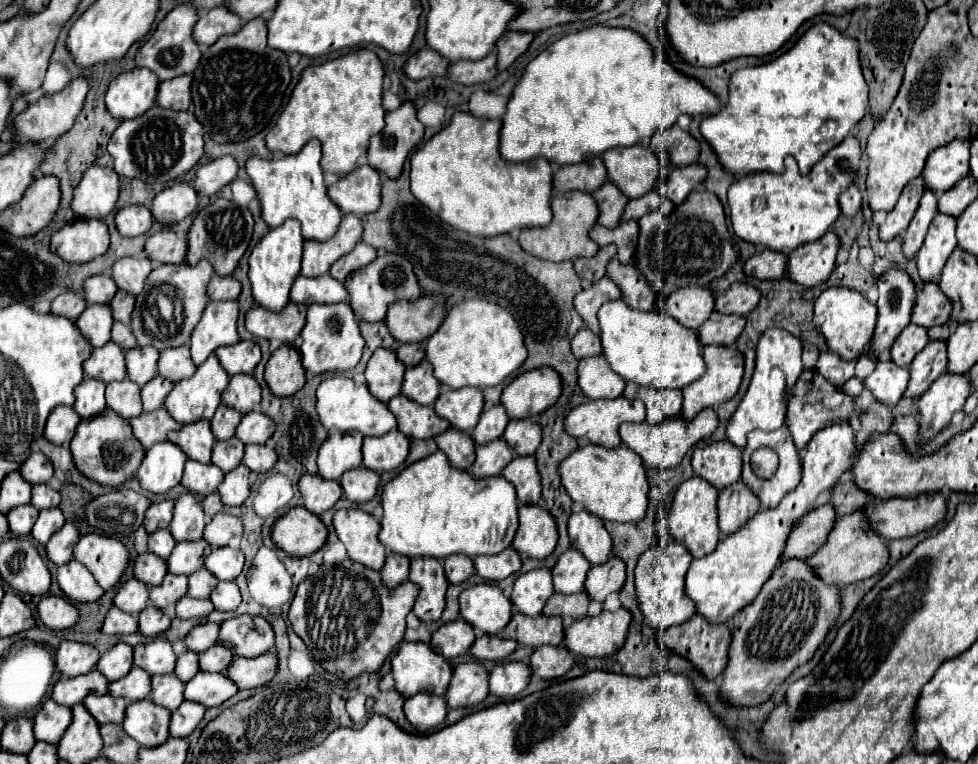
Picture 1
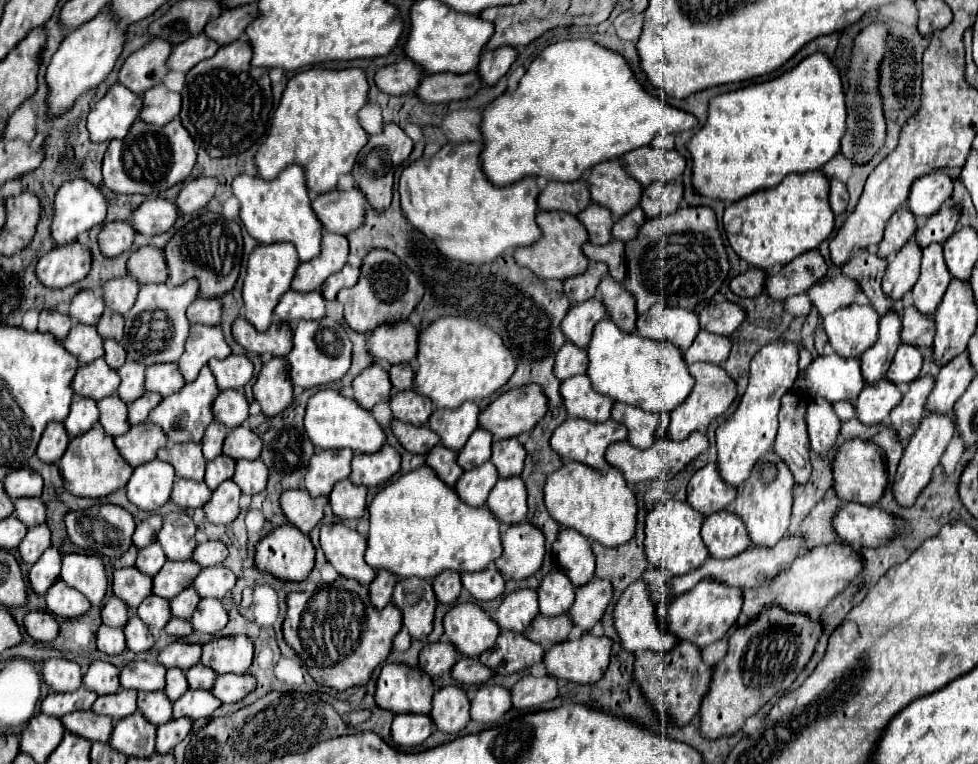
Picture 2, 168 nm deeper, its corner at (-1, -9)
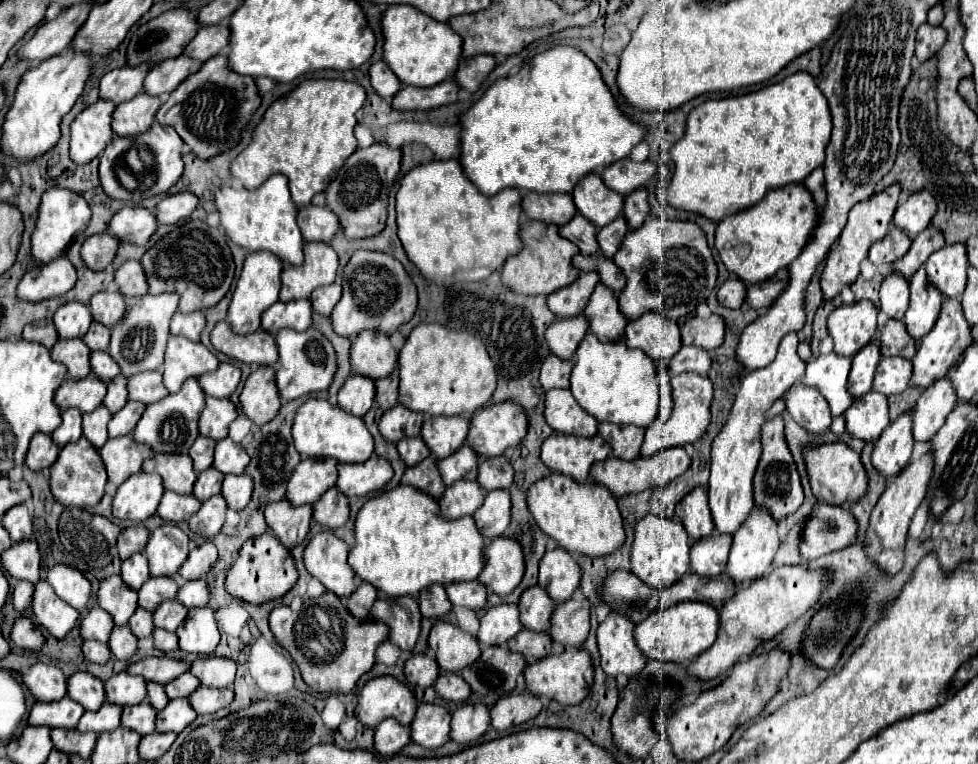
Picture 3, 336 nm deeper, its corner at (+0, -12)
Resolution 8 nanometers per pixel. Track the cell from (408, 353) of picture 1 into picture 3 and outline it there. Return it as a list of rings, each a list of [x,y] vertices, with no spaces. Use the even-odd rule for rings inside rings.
[[[397,370],[393,374],[389,374],[387,378],[375,380],[375,386],[377,386],[375,402],[383,410],[389,410],[399,402],[399,372]]]

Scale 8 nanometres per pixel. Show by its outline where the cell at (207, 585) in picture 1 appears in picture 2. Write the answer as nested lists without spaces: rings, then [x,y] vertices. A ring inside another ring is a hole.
[[[184,589],[184,593],[176,595],[174,599],[170,599],[170,613],[178,619],[188,619],[192,615],[192,609],[196,609],[200,597],[196,597],[196,591]]]

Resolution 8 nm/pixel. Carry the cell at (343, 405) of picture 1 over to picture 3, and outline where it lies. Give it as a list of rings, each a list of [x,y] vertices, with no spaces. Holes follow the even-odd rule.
[[[309,398],[293,420],[293,442],[303,458],[337,458],[339,462],[365,462],[373,454],[373,436],[365,422],[323,398]]]

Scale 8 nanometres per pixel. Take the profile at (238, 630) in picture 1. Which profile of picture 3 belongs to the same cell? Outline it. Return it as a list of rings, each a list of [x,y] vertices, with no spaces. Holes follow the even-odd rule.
[[[207,656],[197,658],[191,664],[191,672],[201,680],[201,686],[211,688],[227,688],[235,680],[235,660],[227,660],[225,656]]]

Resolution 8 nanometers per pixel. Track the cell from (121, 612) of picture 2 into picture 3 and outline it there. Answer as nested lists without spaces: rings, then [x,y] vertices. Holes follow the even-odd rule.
[[[95,606],[81,620],[81,638],[107,642],[107,636],[111,636],[113,628],[115,628],[115,624],[111,624],[111,616],[107,616],[107,612],[103,612],[103,608]]]

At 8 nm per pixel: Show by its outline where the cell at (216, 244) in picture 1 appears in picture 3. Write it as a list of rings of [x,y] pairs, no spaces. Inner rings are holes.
[[[189,220],[171,230],[143,254],[141,264],[147,274],[149,292],[177,292],[181,296],[181,312],[195,312],[215,306],[227,294],[235,276],[235,262],[227,246],[227,238],[219,228],[211,228],[205,220]]]

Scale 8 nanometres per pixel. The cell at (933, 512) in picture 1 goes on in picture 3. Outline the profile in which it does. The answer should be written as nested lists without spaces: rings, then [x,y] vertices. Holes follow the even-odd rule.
[[[823,504],[803,528],[801,554],[805,558],[819,558],[839,548],[847,548],[857,540],[857,530],[857,518],[849,508]]]

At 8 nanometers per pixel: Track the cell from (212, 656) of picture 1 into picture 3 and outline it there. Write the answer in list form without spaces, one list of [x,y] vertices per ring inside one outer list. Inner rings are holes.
[[[185,672],[165,684],[165,692],[169,698],[187,698],[191,696],[191,692],[195,692],[195,688],[199,688],[199,680],[195,680],[191,672]]]

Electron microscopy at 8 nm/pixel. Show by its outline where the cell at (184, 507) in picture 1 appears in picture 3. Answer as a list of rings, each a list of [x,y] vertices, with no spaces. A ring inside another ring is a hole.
[[[165,522],[157,530],[153,530],[149,544],[145,548],[151,576],[177,574],[181,564],[189,556],[187,542],[189,542],[187,534],[177,524]]]

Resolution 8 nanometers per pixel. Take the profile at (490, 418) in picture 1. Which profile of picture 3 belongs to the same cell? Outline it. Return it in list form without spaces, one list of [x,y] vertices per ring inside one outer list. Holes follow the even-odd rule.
[[[465,444],[463,448],[459,448],[449,458],[443,458],[437,466],[439,466],[443,482],[447,486],[461,480],[461,476],[471,480],[471,478],[477,476],[477,454]]]

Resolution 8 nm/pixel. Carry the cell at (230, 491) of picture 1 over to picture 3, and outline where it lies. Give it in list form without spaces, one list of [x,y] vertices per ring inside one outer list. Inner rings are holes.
[[[221,494],[209,498],[207,502],[203,502],[201,510],[189,518],[191,532],[197,536],[213,538],[225,524],[225,512],[227,512],[227,502],[223,500]]]

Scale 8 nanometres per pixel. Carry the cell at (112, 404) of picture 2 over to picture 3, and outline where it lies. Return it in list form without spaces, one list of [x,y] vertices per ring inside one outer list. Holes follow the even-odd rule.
[[[103,404],[89,414],[83,414],[83,436],[87,440],[91,440],[91,444],[95,448],[101,448],[109,440],[107,424],[109,424],[111,416],[113,414],[107,412],[107,408],[103,408]]]

